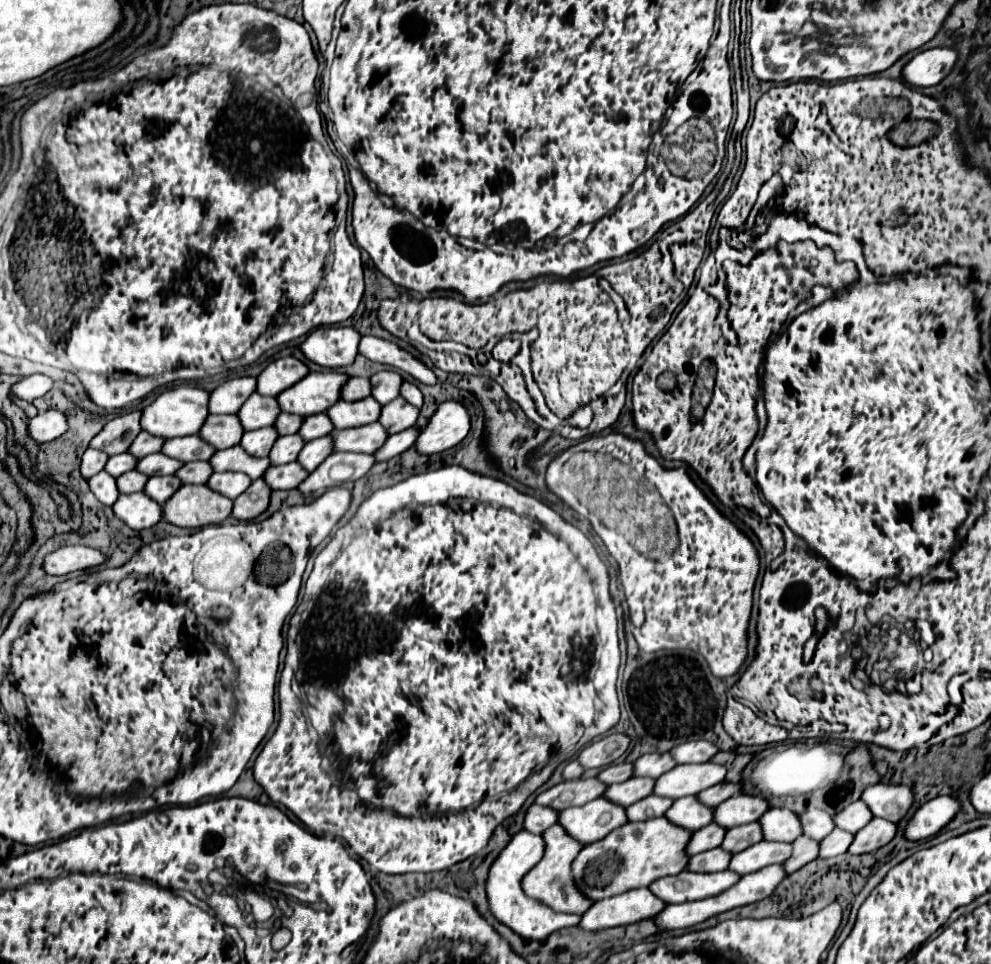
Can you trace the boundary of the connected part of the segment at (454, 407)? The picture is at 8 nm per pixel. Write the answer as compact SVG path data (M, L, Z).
M455 400L443 402L423 428L415 448L419 454L437 454L457 446L471 428L469 410Z

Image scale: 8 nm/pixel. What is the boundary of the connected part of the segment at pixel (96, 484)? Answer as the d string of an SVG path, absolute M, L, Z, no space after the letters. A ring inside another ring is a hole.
M99 472L93 478L89 478L89 486L91 486L91 492L97 496L97 500L107 506L113 506L115 500L119 498L117 480L107 472Z

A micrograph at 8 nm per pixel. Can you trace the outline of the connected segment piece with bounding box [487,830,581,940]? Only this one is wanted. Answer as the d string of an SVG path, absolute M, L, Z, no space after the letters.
M523 830L523 832L515 834L511 838L511 842L503 848L499 858L491 866L489 880L487 880L487 898L489 898L489 906L491 906L493 916L527 940L545 940L551 932L565 928L565 926L579 924L579 920L581 920L579 914L555 912L553 908L543 904L541 900L535 900L523 892L523 888L521 888L523 876L543 860L543 854L545 854L543 836L535 836L535 834Z

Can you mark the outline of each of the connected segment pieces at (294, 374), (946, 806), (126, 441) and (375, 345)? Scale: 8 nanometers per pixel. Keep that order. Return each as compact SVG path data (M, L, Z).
M287 356L271 362L257 378L257 392L263 396L279 396L283 390L297 384L309 374L307 364Z
M937 796L923 804L913 820L907 824L907 840L923 840L939 834L961 810L961 802L955 796Z
M133 410L125 416L117 416L105 424L105 428L91 440L91 448L107 452L109 456L129 450L137 434L141 432L141 412Z
M363 336L361 344L359 344L359 352L373 362L393 366L401 372L407 372L423 384L435 384L437 382L435 372L427 364L423 364L419 358L415 358L411 352L403 350L395 342L389 342L389 340L377 338L377 336Z

